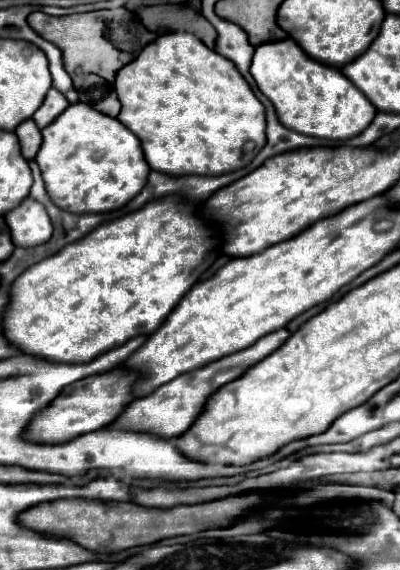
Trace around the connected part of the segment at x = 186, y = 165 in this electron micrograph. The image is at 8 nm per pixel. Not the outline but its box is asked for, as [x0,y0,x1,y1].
[114,33,266,177]

